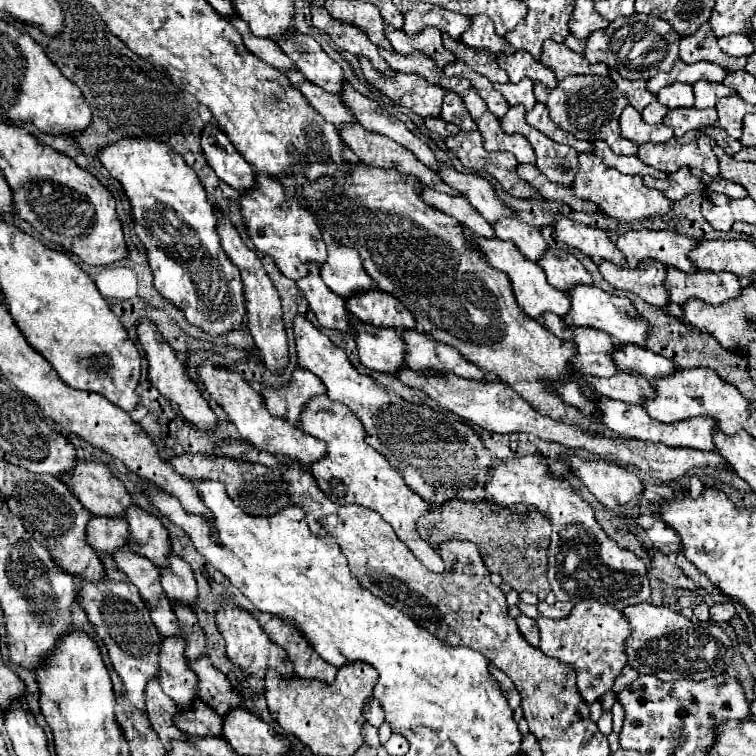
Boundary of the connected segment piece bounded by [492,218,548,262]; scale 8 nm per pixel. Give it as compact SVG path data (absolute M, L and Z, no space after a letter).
M504 218L500 222L494 222L492 226L496 230L496 236L512 240L526 260L538 262L540 256L544 256L544 252L548 250L548 244L542 238L540 230L518 218Z

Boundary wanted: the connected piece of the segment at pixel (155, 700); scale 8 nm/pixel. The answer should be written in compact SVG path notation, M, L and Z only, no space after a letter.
M148 680L146 688L146 706L148 706L148 720L152 724L152 730L158 734L164 748L170 752L172 742L186 740L186 734L176 728L174 718L180 716L180 706L176 706L168 696L164 696L158 680Z

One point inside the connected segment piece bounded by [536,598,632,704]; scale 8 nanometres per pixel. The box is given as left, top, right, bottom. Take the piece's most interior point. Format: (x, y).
(595, 644)

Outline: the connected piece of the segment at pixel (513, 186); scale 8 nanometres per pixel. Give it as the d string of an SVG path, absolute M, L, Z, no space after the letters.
M478 130L474 132L458 132L458 136L446 136L446 146L454 152L454 156L476 172L486 172L494 176L506 192L516 198L538 198L538 192L516 174L516 158L512 152L488 152L482 146L482 136Z

